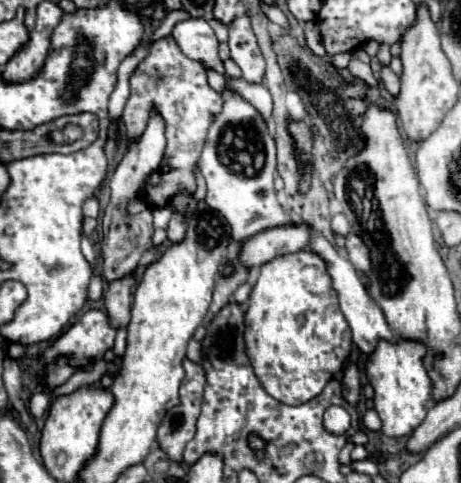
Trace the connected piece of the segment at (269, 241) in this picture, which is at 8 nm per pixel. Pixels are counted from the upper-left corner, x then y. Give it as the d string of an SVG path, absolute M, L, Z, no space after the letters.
M301 223L301 225L279 225L271 227L267 231L257 233L253 239L245 241L241 249L241 261L253 269L261 267L269 259L275 259L279 255L295 253L301 249L307 249L311 239L311 227Z

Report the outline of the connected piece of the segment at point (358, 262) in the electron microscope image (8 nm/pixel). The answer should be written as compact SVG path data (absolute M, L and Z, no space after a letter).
M351 233L351 235L347 237L345 253L347 253L347 259L353 263L353 267L355 267L359 273L369 273L369 269L371 269L369 247L363 243L363 239L361 239L359 235Z

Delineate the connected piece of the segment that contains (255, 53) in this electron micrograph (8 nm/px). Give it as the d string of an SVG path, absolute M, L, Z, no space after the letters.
M241 15L229 23L229 49L231 59L243 71L243 79L251 83L261 83L265 73L265 59L261 55L247 15Z

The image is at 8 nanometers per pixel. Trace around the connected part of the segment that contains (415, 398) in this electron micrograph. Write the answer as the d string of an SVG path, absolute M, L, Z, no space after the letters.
M399 339L397 343L379 341L377 349L369 355L367 377L375 389L375 409L383 421L381 431L387 437L405 437L425 419L431 407L431 379L425 371L423 357L427 349L423 343Z

